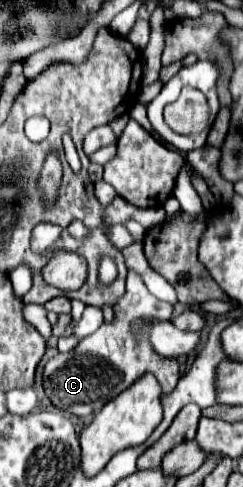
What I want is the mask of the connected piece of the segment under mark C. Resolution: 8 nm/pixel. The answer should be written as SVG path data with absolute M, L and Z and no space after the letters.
M128 270L126 278L126 298L114 306L116 320L112 324L104 322L104 326L82 338L80 344L68 354L56 354L44 368L44 390L52 404L60 410L66 410L74 416L90 416L96 414L106 402L116 398L122 390L130 388L138 374L154 374L160 382L162 394L174 390L180 380L180 362L176 356L162 356L154 352L148 334L134 334L132 322L152 318L158 322L168 322L172 318L174 306L158 300L144 284L142 276L134 270Z

